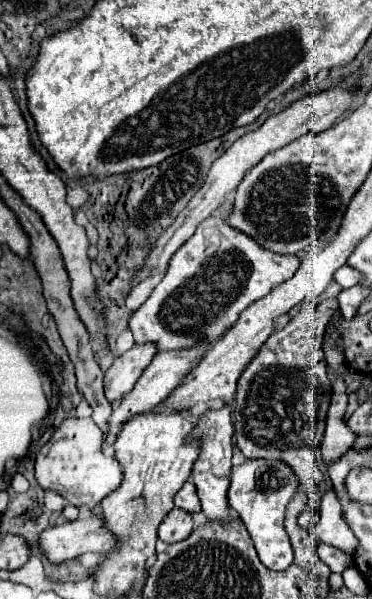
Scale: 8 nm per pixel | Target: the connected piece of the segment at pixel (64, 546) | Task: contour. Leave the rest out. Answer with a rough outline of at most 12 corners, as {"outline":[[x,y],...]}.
{"outline":[[101,511],[41,533],[51,563],[111,553],[115,535]]}

